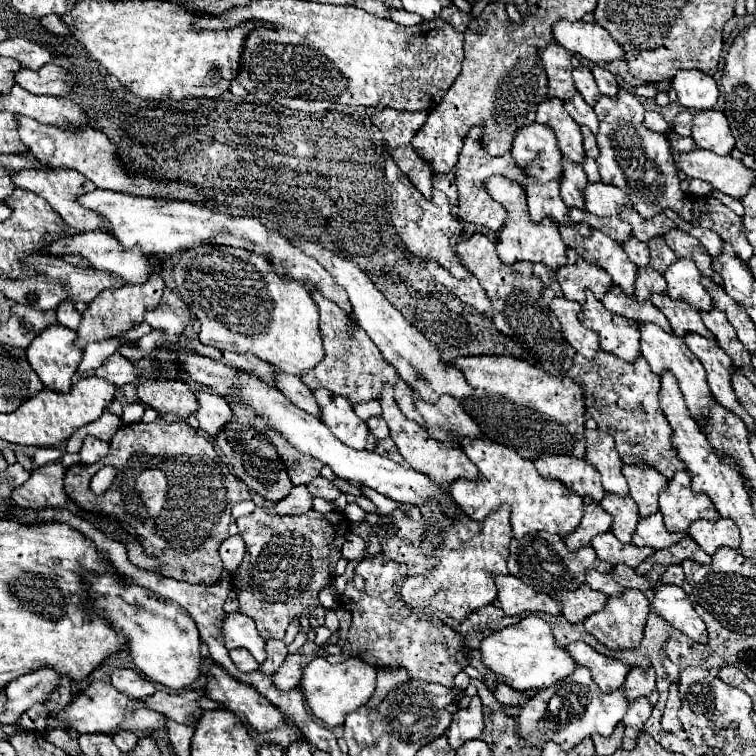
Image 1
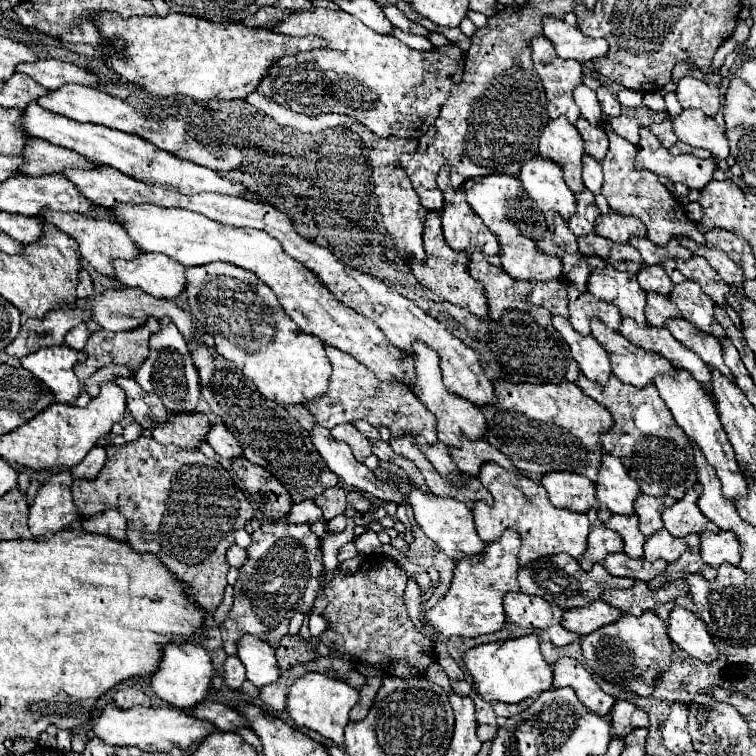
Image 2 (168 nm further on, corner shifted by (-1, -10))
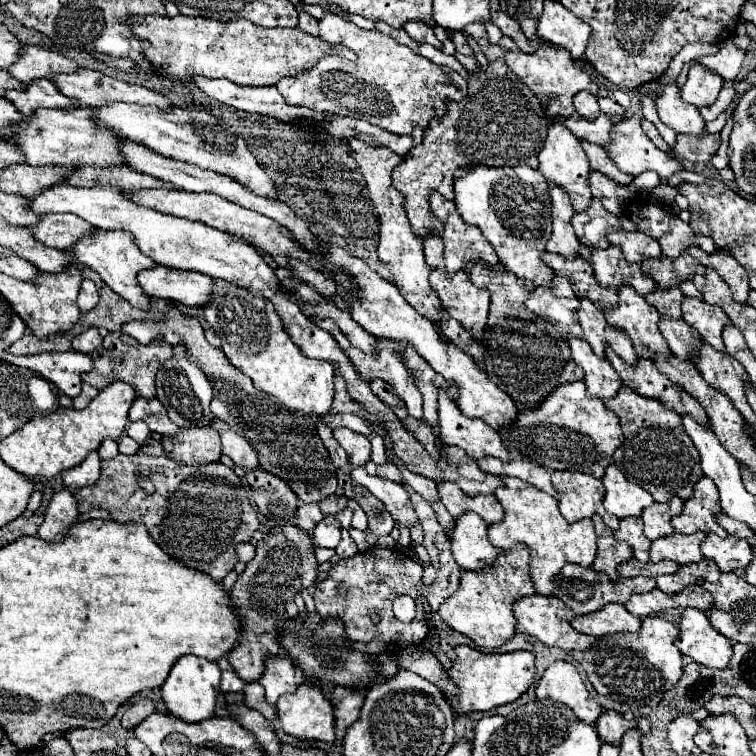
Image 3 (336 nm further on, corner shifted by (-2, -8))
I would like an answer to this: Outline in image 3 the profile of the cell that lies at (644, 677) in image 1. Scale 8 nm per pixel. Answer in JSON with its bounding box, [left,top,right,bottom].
[595,710,637,746]

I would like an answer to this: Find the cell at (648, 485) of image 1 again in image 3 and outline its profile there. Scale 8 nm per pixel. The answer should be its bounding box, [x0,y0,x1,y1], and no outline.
[643,498,683,540]

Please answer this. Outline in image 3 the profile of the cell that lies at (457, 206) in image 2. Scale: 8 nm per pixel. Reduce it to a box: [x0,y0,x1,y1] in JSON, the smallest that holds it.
[431,192,499,274]

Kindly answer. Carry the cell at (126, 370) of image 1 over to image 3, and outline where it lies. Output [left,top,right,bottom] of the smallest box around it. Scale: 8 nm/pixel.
[129,398,179,436]

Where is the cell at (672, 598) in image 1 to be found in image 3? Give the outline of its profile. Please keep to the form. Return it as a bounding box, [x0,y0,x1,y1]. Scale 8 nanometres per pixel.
[677,608,733,670]

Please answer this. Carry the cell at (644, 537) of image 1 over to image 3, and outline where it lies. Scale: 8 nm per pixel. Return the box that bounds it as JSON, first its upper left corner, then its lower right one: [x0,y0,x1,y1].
[651,532,707,566]

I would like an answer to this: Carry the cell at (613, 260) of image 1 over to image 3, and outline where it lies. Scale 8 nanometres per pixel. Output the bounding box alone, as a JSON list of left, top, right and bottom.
[605,286,671,360]

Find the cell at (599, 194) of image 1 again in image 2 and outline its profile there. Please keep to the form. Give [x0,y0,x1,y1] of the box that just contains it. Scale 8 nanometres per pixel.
[594,210,646,242]

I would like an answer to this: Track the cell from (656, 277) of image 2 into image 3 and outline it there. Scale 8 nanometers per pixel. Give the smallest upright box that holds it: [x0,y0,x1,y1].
[645,288,683,318]

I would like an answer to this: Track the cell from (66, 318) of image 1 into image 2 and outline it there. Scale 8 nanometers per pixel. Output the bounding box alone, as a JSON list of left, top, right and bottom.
[64,324,90,350]

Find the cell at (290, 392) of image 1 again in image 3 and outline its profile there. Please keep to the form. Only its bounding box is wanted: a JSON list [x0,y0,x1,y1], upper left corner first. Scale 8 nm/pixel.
[351,466,417,528]

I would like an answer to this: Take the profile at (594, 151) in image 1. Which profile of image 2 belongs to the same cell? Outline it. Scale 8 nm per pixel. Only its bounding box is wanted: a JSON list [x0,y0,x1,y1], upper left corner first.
[584,154,602,194]

